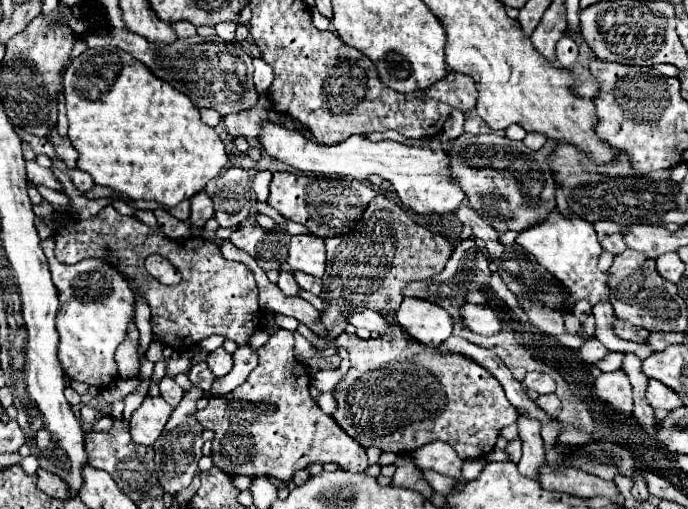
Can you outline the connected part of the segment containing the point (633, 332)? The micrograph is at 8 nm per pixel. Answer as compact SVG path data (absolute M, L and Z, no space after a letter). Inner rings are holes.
M613 318L613 332L619 336L619 338L625 338L625 340L635 340L635 342L645 342L645 338L649 336L649 330L641 328L641 326L633 326L621 318Z

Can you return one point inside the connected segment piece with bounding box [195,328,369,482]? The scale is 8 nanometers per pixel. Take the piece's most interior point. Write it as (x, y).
(270, 426)

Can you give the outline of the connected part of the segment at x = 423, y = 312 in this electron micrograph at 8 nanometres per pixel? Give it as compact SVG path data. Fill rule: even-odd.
M403 298L401 308L397 312L397 324L409 332L411 338L425 346L437 346L451 336L453 318L451 314L423 298Z

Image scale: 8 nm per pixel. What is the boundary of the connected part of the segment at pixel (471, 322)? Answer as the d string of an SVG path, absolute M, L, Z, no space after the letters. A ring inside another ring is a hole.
M465 304L461 310L461 318L465 328L483 336L493 336L501 328L497 312L487 304Z

